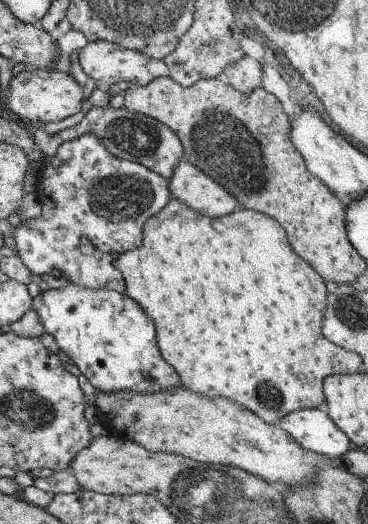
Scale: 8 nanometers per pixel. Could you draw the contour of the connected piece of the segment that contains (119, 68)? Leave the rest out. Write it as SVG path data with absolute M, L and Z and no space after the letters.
M105 40L88 41L78 51L81 69L104 88L119 81L147 85L153 79L145 67L149 59L139 50L125 49Z

